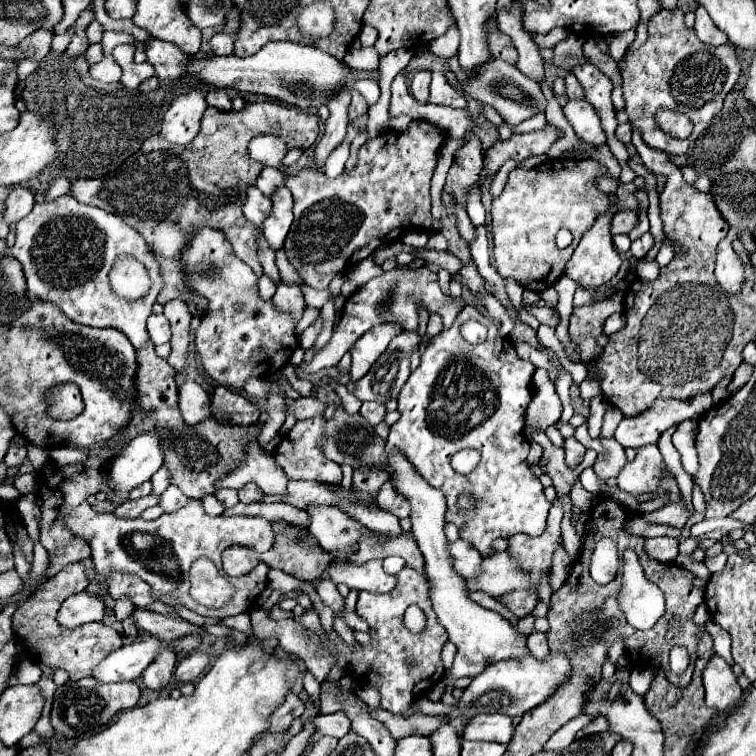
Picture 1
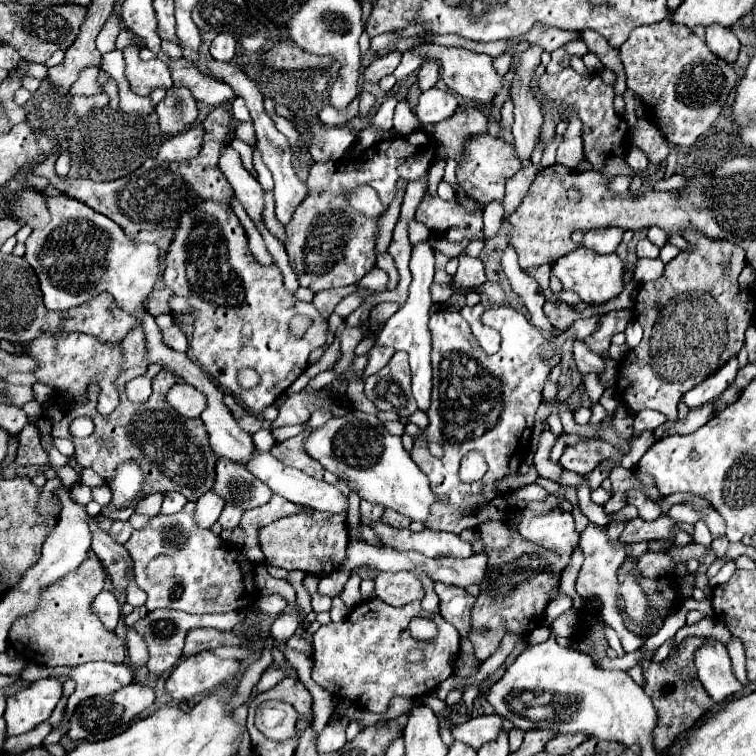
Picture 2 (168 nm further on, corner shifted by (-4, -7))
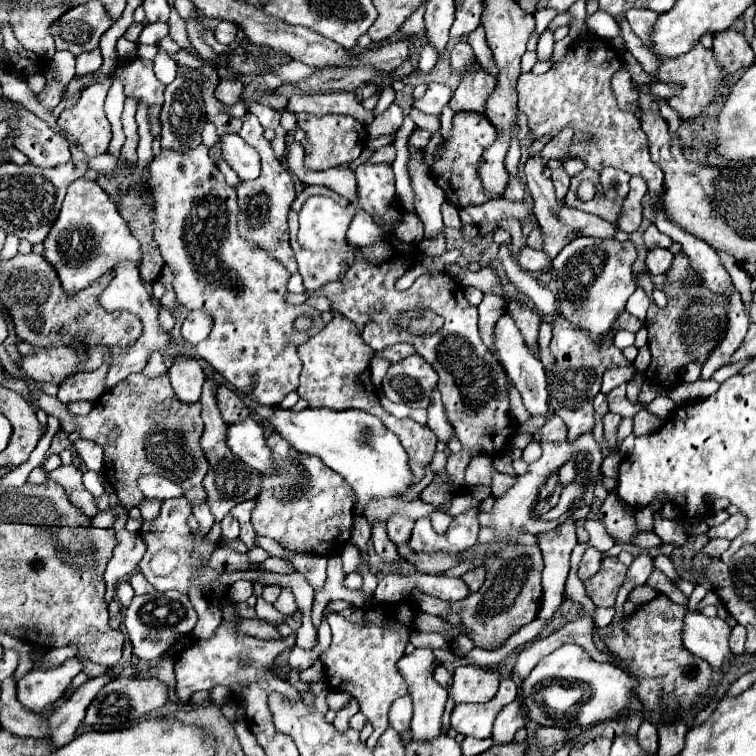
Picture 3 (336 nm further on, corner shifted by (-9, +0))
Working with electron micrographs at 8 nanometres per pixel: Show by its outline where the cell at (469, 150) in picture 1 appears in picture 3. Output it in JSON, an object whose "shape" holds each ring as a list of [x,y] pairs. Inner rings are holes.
{"shape":[[[476,64],[476,66],[466,68],[462,74],[462,80],[450,100],[452,110],[454,112],[470,110],[470,112],[484,114],[486,96],[494,90],[494,86],[496,86],[496,78],[482,66]]]}

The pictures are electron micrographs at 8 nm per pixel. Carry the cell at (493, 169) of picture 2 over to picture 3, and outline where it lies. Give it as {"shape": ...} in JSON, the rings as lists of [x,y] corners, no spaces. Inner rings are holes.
{"shape":[[[456,112],[452,118],[452,130],[448,134],[448,140],[442,142],[440,154],[434,160],[430,174],[436,180],[436,184],[446,192],[446,198],[450,204],[456,206],[456,202],[466,208],[466,206],[476,206],[476,204],[484,204],[490,200],[488,192],[482,188],[480,184],[480,176],[476,172],[478,160],[482,156],[482,152],[496,140],[496,128],[482,116],[476,112]]]}

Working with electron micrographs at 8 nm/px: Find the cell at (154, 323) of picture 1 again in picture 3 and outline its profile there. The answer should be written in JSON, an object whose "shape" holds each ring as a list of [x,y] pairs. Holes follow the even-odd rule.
{"shape":[[[192,310],[182,322],[182,336],[188,342],[198,344],[204,338],[208,338],[208,334],[212,330],[212,324],[214,324],[214,320],[212,320],[210,312],[206,312],[206,310]]]}

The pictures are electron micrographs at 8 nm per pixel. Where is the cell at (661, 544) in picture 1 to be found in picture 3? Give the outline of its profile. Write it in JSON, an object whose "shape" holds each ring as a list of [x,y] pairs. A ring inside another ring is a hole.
{"shape":[[[640,554],[640,556],[634,558],[634,562],[630,564],[630,568],[626,572],[626,578],[624,578],[624,582],[622,582],[620,590],[618,590],[614,605],[616,614],[612,623],[618,624],[618,622],[622,622],[624,619],[623,605],[626,602],[626,598],[628,598],[628,594],[630,594],[630,590],[634,586],[638,586],[638,584],[646,584],[646,580],[648,580],[648,576],[650,576],[652,570],[654,570],[654,560],[650,556]]]}

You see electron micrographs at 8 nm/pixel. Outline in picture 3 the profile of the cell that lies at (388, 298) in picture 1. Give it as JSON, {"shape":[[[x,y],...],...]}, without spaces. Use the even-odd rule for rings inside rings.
{"shape":[[[504,314],[504,316],[498,320],[494,332],[496,332],[498,358],[504,362],[504,370],[506,370],[508,376],[512,378],[516,390],[520,392],[526,410],[528,410],[532,416],[538,414],[538,416],[548,418],[548,390],[546,390],[546,374],[544,374],[542,362],[532,356],[532,352],[530,352],[528,346],[524,344],[524,338],[522,338],[520,330],[516,328],[514,320],[512,320],[508,314]]]}

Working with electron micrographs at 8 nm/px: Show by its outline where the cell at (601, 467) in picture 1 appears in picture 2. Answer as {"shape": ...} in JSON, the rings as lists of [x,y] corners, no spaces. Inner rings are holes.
{"shape":[[[639,489],[627,491],[627,501],[631,505],[635,505],[639,509],[639,517],[643,517],[647,521],[653,521],[653,519],[657,519],[661,515],[661,509],[643,491],[639,491]]]}

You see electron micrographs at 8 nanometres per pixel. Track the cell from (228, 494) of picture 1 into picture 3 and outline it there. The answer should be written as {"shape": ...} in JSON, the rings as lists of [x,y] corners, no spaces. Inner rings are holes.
{"shape":[[[228,514],[222,522],[220,522],[220,526],[222,526],[222,536],[226,538],[226,540],[236,540],[238,538],[238,522]]]}

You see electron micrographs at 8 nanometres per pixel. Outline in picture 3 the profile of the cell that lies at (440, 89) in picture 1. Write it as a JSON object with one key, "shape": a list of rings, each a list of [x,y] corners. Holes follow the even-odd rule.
{"shape":[[[432,82],[432,84],[428,84],[426,94],[414,102],[414,108],[418,108],[424,114],[436,114],[438,116],[442,112],[444,104],[450,100],[450,96],[452,96],[452,90],[448,86]]]}

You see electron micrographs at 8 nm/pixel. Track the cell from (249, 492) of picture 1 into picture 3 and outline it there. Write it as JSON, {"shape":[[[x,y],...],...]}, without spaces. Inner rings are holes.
{"shape":[[[206,376],[206,382],[202,386],[202,396],[200,396],[200,404],[202,404],[202,420],[204,420],[204,434],[202,434],[202,452],[206,454],[208,460],[208,474],[202,480],[202,486],[208,494],[208,506],[210,512],[214,514],[214,520],[220,522],[230,508],[234,508],[234,504],[240,504],[244,500],[254,500],[254,496],[258,494],[260,488],[260,472],[254,472],[254,468],[250,468],[248,464],[242,464],[238,458],[234,458],[234,454],[230,452],[230,448],[226,448],[226,422],[220,416],[220,410],[216,406],[216,380]]]}

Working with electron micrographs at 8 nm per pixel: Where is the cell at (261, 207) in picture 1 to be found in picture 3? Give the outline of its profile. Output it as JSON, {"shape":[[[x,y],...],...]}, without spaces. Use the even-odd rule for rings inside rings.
{"shape":[[[224,134],[222,158],[232,166],[240,180],[254,180],[260,174],[260,156],[238,134]]]}

